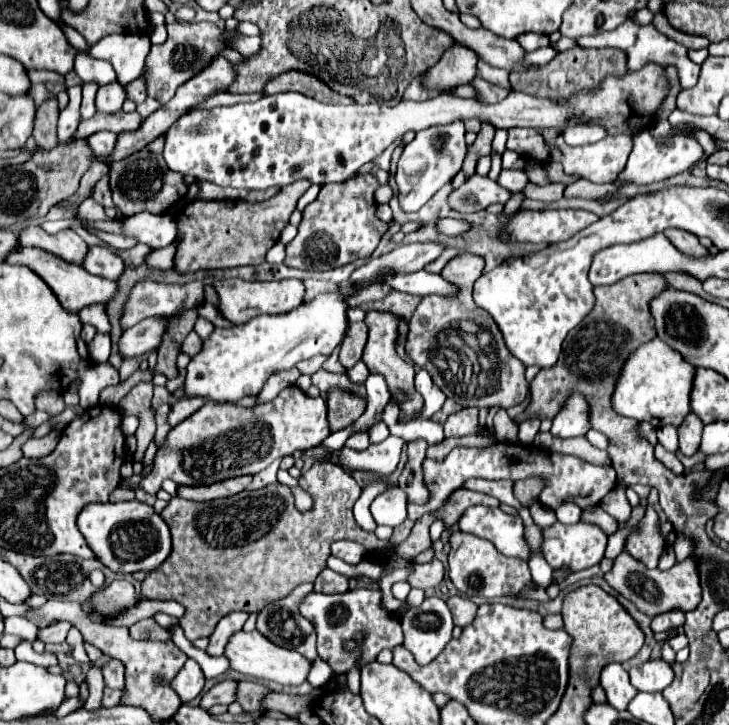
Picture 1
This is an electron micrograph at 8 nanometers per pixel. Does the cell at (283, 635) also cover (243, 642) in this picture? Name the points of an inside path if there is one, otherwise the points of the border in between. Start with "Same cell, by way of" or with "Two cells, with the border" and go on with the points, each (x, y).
Two cells, with the border (256, 630), (272, 641), (272, 643), (286, 649), (295, 649), (306, 659), (313, 662)

